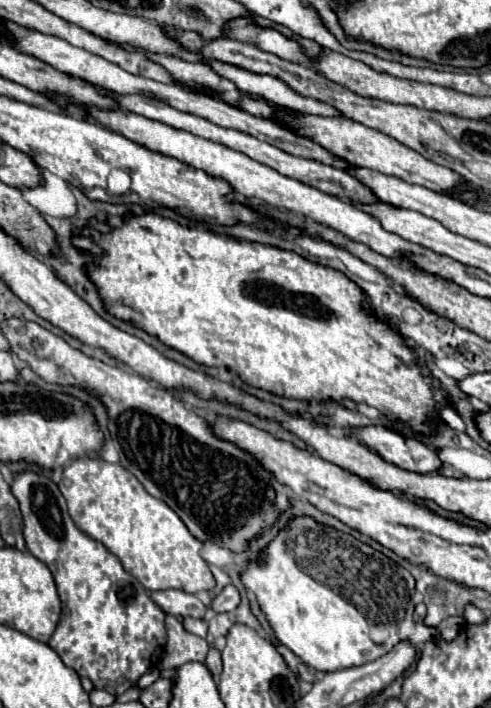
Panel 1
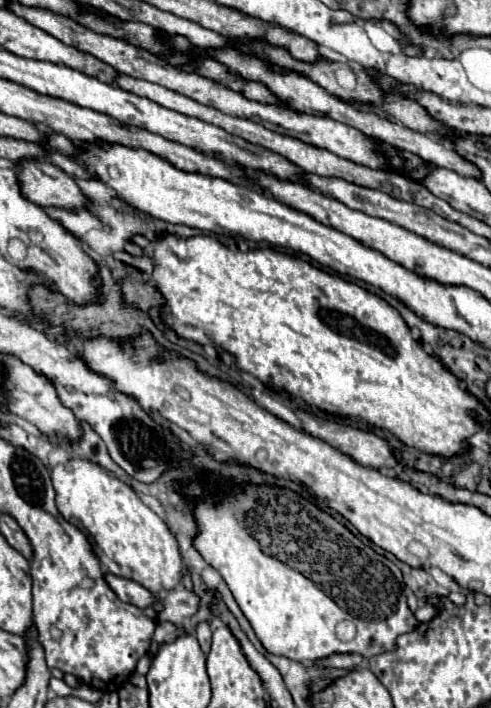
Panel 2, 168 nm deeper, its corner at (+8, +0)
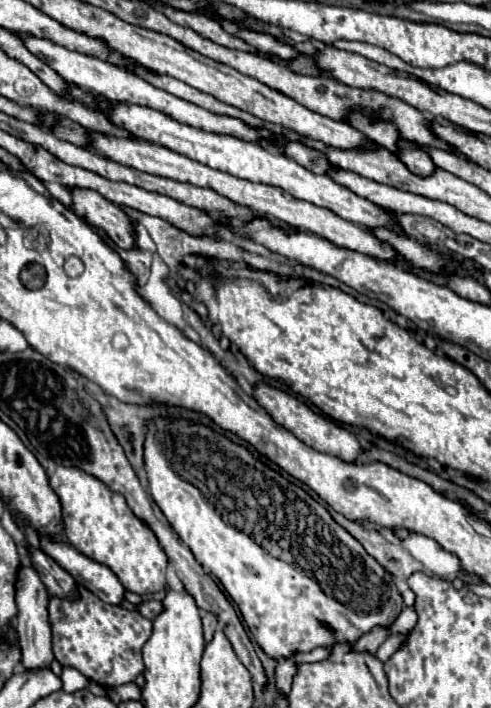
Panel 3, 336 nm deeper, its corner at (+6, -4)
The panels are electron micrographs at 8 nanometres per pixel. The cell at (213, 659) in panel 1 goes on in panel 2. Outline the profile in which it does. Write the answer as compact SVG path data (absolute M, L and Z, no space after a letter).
M199 623L195 629L195 635L197 635L197 641L201 645L201 651L207 655L211 649L211 627L207 623Z

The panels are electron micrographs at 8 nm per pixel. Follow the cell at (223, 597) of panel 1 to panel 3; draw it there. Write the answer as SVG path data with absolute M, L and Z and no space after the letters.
M149 599L149 601L143 601L143 603L139 603L137 605L137 611L143 615L143 617L149 617L151 621L163 611L163 605L161 605L161 601L157 601L157 599Z

